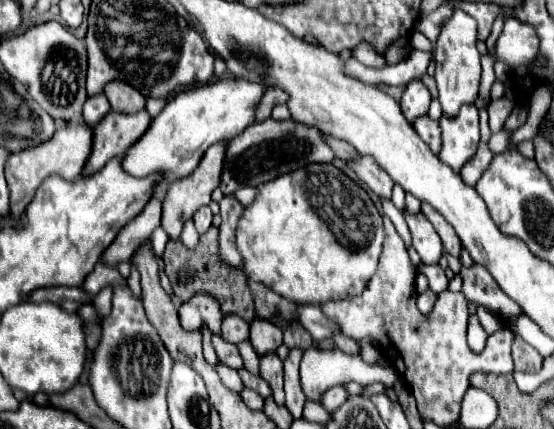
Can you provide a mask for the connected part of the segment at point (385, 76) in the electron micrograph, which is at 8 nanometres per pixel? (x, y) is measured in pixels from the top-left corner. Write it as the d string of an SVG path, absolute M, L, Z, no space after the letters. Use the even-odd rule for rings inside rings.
M412 50L408 58L394 66L384 66L384 68L370 68L360 64L354 58L346 60L346 72L350 76L358 76L358 80L366 84L388 84L388 86L406 86L410 80L418 80L426 74L426 68L432 60L432 50L420 52Z

